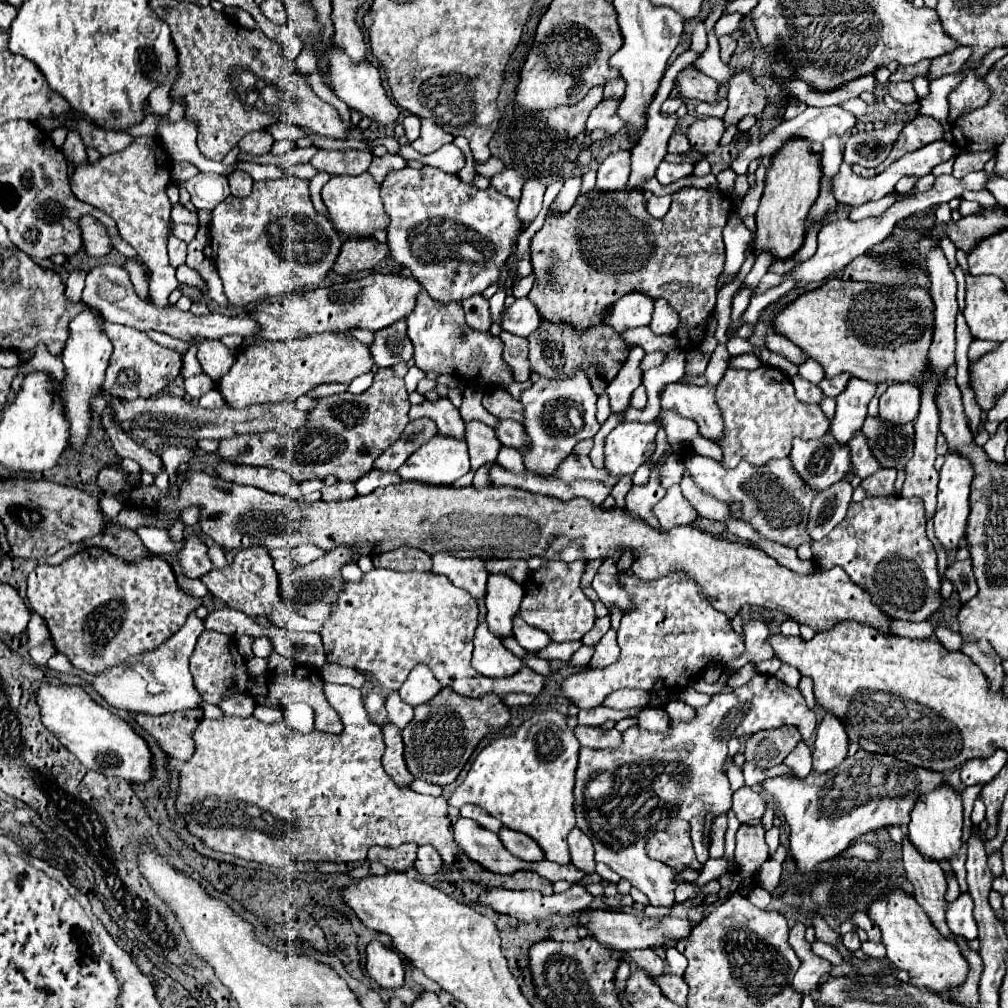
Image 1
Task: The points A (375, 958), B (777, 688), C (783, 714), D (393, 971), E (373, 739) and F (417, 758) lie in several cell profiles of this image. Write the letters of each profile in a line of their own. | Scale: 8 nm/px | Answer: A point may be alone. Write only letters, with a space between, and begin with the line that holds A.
A D
B C
E
F

